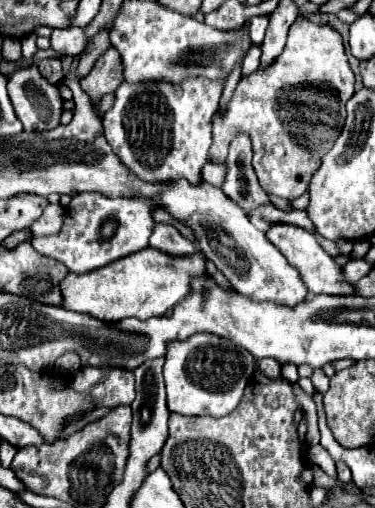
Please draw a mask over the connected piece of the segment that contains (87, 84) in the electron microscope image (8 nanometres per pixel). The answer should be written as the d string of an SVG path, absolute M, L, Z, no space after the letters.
M108 48L102 54L102 60L98 60L98 64L94 64L90 74L80 82L82 90L90 96L90 102L92 102L92 108L96 114L100 114L100 110L98 110L100 100L106 94L114 94L116 88L122 84L122 80L124 80L122 72L124 72L124 66L118 56L118 50Z

